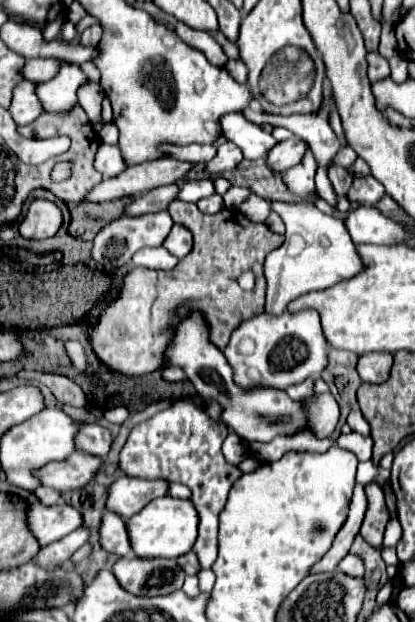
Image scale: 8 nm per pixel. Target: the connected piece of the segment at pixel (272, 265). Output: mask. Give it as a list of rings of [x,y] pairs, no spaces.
[[[296,201],[296,203],[272,203],[272,211],[276,211],[284,225],[286,225],[286,239],[294,233],[302,233],[306,241],[306,249],[290,257],[286,253],[286,245],[274,249],[264,263],[264,277],[266,277],[266,313],[280,315],[290,301],[298,299],[300,295],[306,295],[310,291],[328,289],[344,279],[350,279],[358,275],[364,267],[344,223],[340,217],[332,217],[326,213],[320,213],[314,205],[308,201]]]

